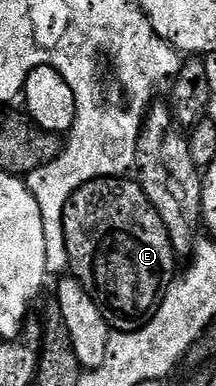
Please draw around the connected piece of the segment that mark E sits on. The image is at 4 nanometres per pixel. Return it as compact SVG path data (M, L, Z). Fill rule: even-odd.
M125 175L96 177L69 196L61 217L61 228L65 230L65 246L72 276L85 288L87 295L91 295L105 320L117 331L138 328L150 316L151 310L161 300L161 294L175 277L175 254L167 227L163 219L159 219L159 211L155 211L143 187L136 179Z

